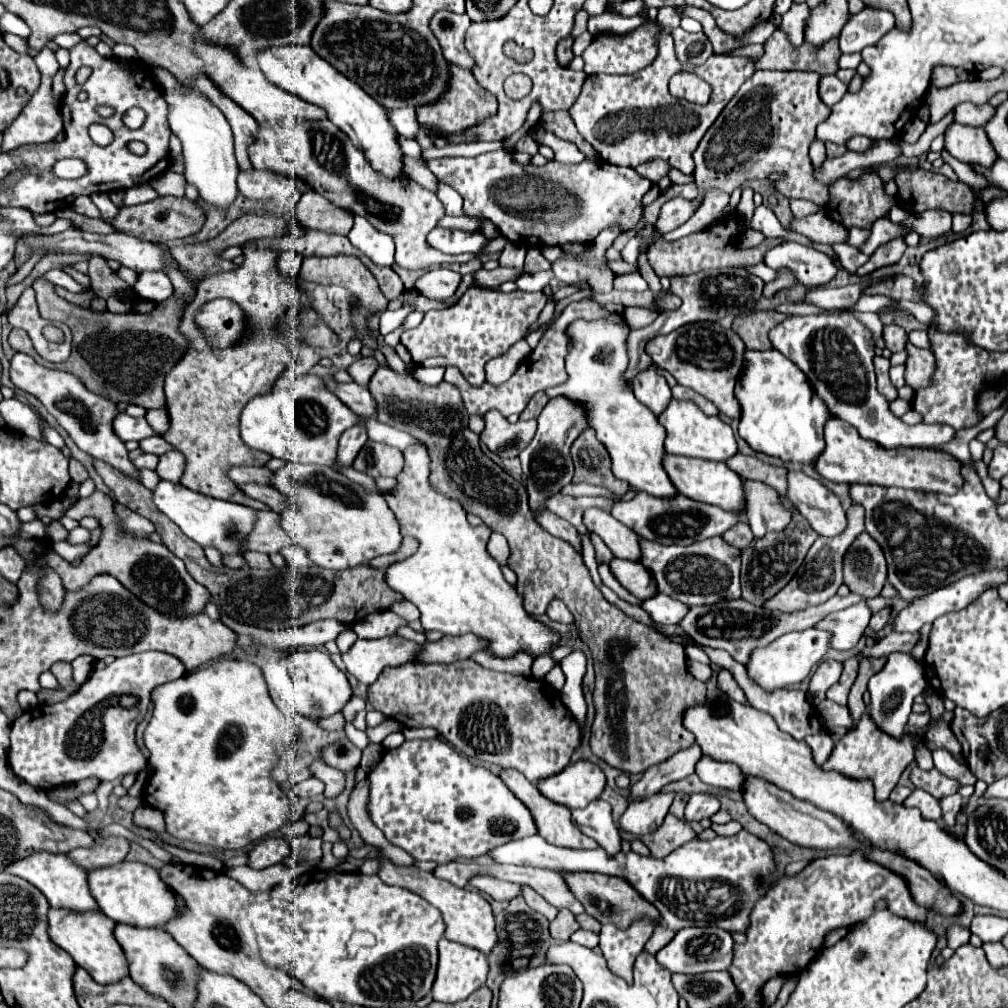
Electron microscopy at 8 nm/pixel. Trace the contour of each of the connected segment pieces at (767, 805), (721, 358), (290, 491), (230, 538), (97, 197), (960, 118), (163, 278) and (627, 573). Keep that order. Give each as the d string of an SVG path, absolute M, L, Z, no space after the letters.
M744 776L742 798L744 798L748 812L758 822L766 824L770 830L774 830L776 834L780 834L782 838L786 838L798 846L806 846L812 850L836 850L836 848L846 848L846 846L854 844L852 830L844 824L842 818L838 818L830 812L824 812L820 808L814 808L814 804L810 804L810 802L802 802L802 800L790 796L790 792L780 790L778 786L770 784L768 780Z
M718 322L686 324L670 334L656 336L646 344L648 356L658 368L670 372L680 386L692 388L704 398L710 398L720 412L730 418L740 418L740 404L734 398L734 386L744 364L744 342L732 328L722 328Z
M286 462L280 470L272 472L270 486L288 500L288 508L280 514L280 526L288 540L304 548L308 558L320 568L346 570L368 564L376 556L396 552L402 544L398 520L386 500L332 468Z
M160 480L156 488L152 490L152 502L154 506L166 514L174 524L180 526L180 530L200 546L214 546L222 554L242 554L240 546L242 540L250 534L250 528L254 526L254 510L226 502L226 500L216 500L210 496L204 496L200 492L192 492L184 488L182 484L174 484L168 480Z
M94 194L94 196L92 196L92 200L94 200L94 204L100 208L100 212L102 212L102 218L104 218L104 220L110 220L110 216L116 216L118 206L114 206L114 204L112 204L112 200L108 198L108 194Z
M960 102L954 106L954 122L966 124L966 126L982 126L986 124L986 118L990 118L990 112L994 108L990 104L970 104L970 102Z
M142 272L134 284L134 292L144 300L166 300L174 294L172 282L164 272Z
M612 558L610 572L630 594L634 594L640 600L646 600L656 594L656 584L654 584L650 572L640 562Z

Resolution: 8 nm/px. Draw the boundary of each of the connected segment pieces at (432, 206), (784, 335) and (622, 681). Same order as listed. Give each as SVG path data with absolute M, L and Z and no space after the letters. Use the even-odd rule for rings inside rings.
M328 118L324 120L280 120L274 124L258 124L258 134L248 146L248 156L254 168L274 170L280 174L290 174L306 182L312 190L326 196L336 206L364 216L374 228L384 234L390 234L396 244L396 264L420 270L446 262L466 262L474 258L472 254L442 254L434 250L426 236L436 222L446 216L444 204L436 194L422 188L408 176L388 178L370 166L370 160L352 140Z
M810 314L788 316L770 330L772 346L790 358L808 378L818 398L832 416L848 422L862 438L874 440L884 448L898 446L940 446L952 440L954 432L946 424L908 426L890 412L890 402L876 388L874 334L850 314Z
M378 366L374 372L368 390L372 398L376 400L376 418L388 426L394 426L398 430L404 430L420 440L426 440L430 448L430 466L432 466L432 484L434 490L452 496L462 502L466 512L480 516L488 528L494 532L498 530L502 536L506 536L510 544L510 568L518 576L518 592L524 600L524 608L528 614L544 614L548 608L548 602L552 598L560 598L566 602L568 610L574 616L574 624L578 628L578 634L584 644L592 650L594 658L594 670L596 670L596 688L594 688L594 706L596 706L596 716L592 722L592 734L590 734L590 748L592 752L604 760L608 766L618 768L628 774L638 774L648 770L654 764L660 764L668 760L678 750L684 750L694 744L694 736L682 728L682 712L688 706L702 704L706 700L706 684L696 680L688 670L686 670L686 654L680 644L674 644L666 636L654 632L652 628L636 622L634 618L626 616L620 608L610 604L602 592L594 586L588 568L582 562L582 556L574 552L570 544L564 540L558 540L550 536L532 516L528 508L528 498L526 498L526 488L522 482L514 480L510 474L506 474L498 464L494 464L482 450L478 442L478 434L470 434L468 430L468 414L460 396L460 390L450 384L442 382L436 386L428 386L418 382L412 374L402 376L394 372L388 366ZM404 400L408 400L414 408L418 410L430 410L436 408L440 412L440 418L404 418Z

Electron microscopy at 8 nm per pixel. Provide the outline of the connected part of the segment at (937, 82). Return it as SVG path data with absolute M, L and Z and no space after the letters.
M934 68L932 72L932 84L936 88L944 88L944 86L950 86L950 84L956 84L956 82L962 82L962 80L968 80L968 78L974 78L972 74L968 74L966 70L962 68Z

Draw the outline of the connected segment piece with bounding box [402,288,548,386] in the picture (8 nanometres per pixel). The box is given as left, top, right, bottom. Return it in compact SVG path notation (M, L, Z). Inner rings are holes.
M470 288L454 306L428 310L418 328L402 332L402 346L418 366L456 366L464 378L480 386L484 382L484 364L512 344L522 340L524 330L538 320L548 296L544 292L500 292L490 288Z

